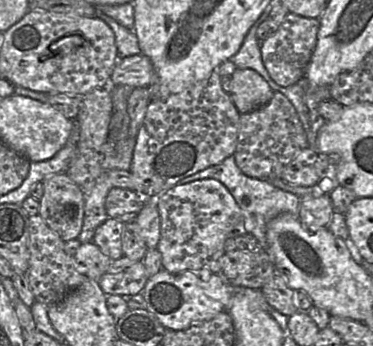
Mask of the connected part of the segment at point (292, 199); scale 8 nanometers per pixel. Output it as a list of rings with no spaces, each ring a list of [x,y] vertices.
[[[229,156],[217,165],[210,166],[185,177],[177,184],[183,185],[200,179],[216,179],[226,186],[242,210],[246,231],[256,237],[260,248],[263,250],[267,250],[268,248],[266,230],[267,224],[273,218],[283,213],[290,213],[298,216],[300,206],[299,196],[281,190],[267,180],[246,176],[236,165],[234,156]]]

